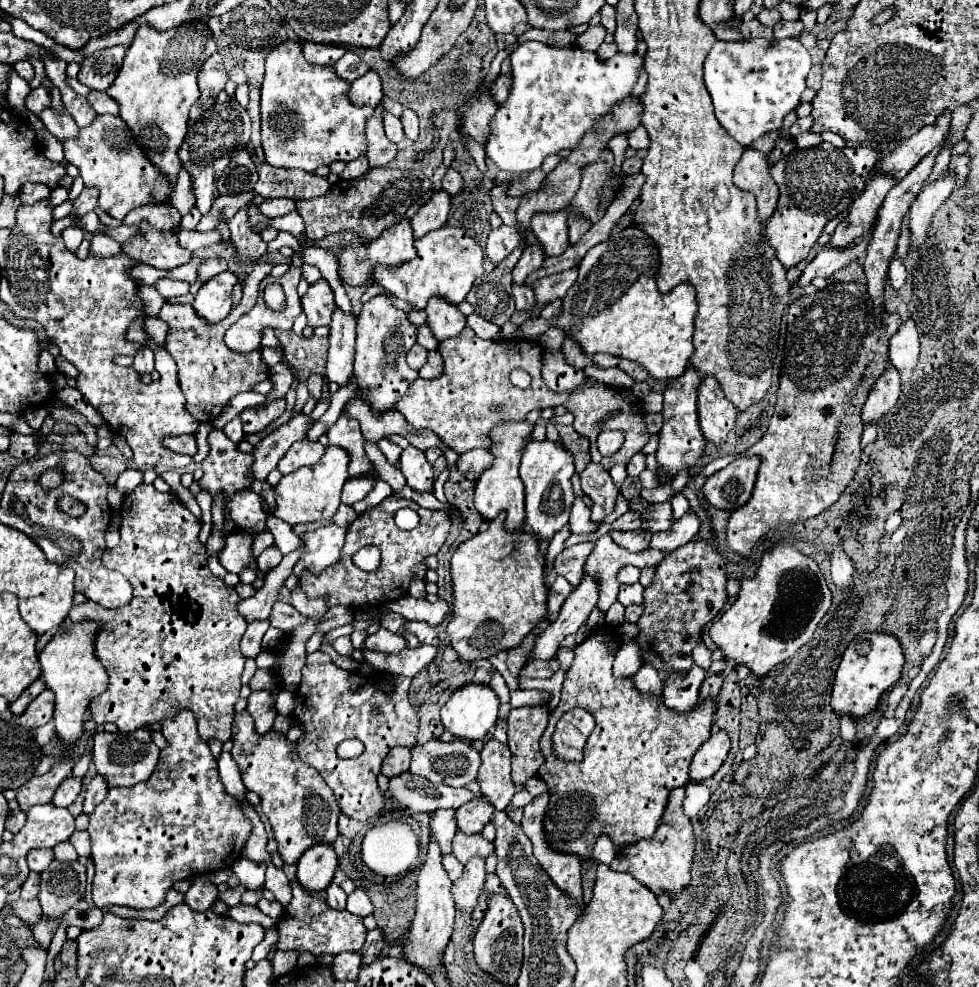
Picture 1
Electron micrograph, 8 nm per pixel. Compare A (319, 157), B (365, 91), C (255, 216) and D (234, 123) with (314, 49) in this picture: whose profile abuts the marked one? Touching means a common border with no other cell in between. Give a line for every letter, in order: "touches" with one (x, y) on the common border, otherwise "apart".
A: touches (311, 62)
B: apart
C: apart
D: apart

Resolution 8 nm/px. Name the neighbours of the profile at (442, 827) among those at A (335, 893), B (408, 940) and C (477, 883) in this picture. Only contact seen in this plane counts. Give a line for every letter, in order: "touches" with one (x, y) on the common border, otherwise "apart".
A: apart
B: touches (438, 844)
C: apart

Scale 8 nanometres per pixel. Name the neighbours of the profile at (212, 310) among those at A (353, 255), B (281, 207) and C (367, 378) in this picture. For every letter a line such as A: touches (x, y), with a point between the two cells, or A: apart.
A: apart
B: apart
C: apart

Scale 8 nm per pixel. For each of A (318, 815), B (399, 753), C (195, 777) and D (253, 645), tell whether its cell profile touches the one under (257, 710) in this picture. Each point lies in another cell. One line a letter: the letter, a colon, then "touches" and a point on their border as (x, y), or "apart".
A: touches (254, 725)
B: apart
C: apart
D: apart

